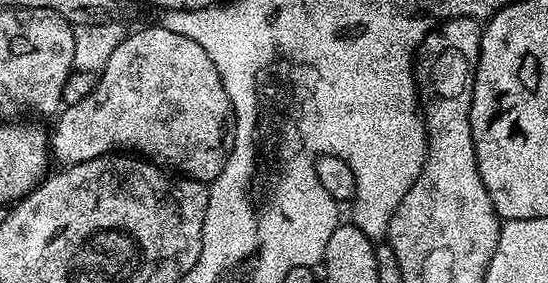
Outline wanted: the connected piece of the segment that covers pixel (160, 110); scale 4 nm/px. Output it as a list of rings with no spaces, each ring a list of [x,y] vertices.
[[[159,26],[140,28],[137,32],[134,32],[134,30],[129,31],[121,45],[115,47],[114,54],[110,55],[109,61],[99,70],[98,79],[90,94],[86,95],[86,98],[82,98],[82,102],[78,102],[77,105],[65,107],[55,117],[54,123],[56,125],[51,125],[50,128],[50,156],[55,163],[57,160],[57,165],[67,166],[70,164],[81,164],[90,158],[107,156],[115,153],[117,150],[127,150],[129,153],[139,154],[141,157],[147,158],[161,166],[167,166],[177,173],[183,174],[187,179],[211,182],[218,178],[218,174],[222,174],[222,170],[228,161],[230,121],[232,119],[232,103],[226,94],[226,86],[222,86],[222,78],[218,74],[218,70],[214,70],[214,62],[210,58],[210,54],[206,54],[206,50],[202,50],[202,46],[198,46],[198,42],[194,42],[182,34],[174,34],[174,30],[166,30]]]

